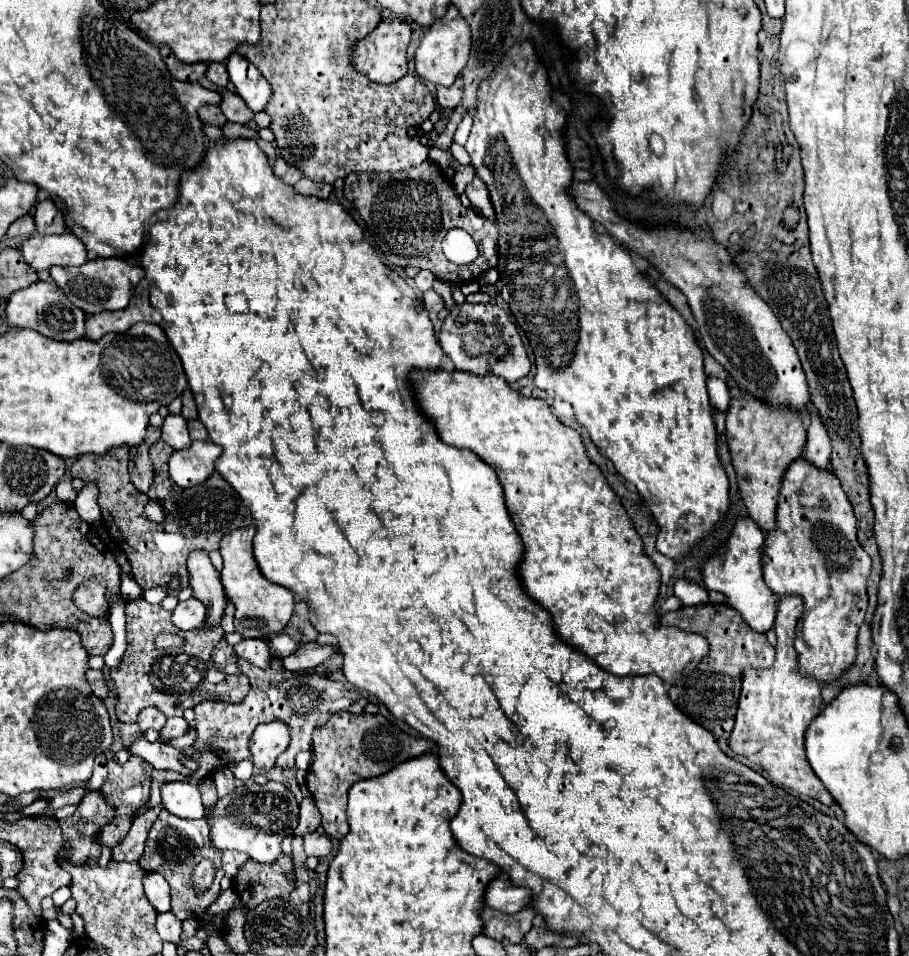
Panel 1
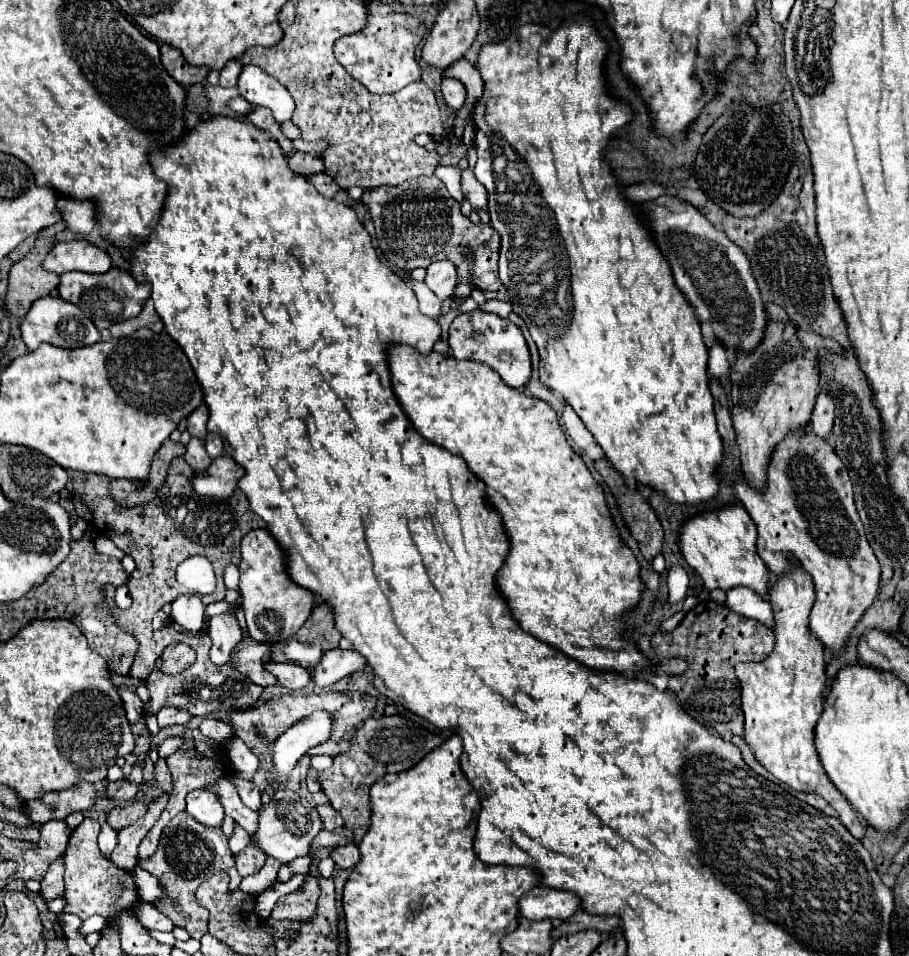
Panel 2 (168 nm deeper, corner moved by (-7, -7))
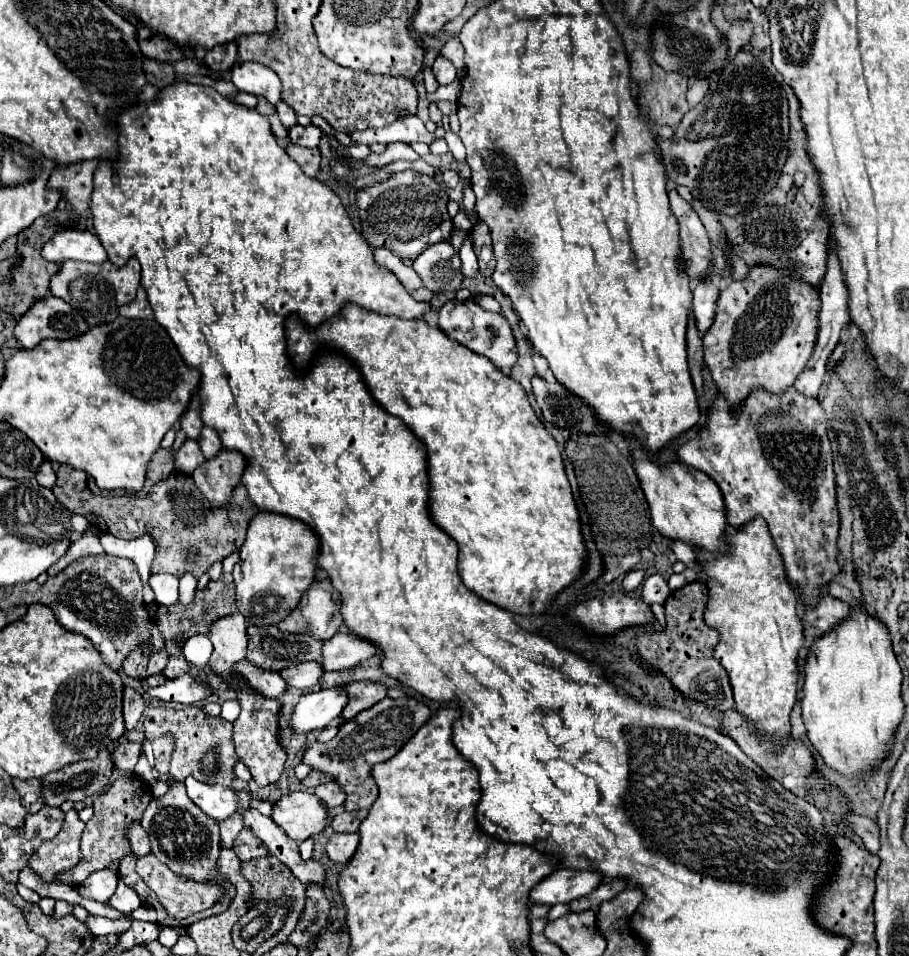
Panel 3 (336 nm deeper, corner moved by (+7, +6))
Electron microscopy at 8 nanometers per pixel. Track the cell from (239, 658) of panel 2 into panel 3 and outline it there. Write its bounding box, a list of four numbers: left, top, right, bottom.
[248,624,324,672]

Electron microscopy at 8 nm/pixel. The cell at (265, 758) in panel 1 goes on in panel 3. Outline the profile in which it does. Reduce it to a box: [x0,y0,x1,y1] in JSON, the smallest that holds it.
[290,686,348,734]

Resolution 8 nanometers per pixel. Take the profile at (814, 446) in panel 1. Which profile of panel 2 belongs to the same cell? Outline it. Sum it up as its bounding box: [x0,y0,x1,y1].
[812,393,834,439]

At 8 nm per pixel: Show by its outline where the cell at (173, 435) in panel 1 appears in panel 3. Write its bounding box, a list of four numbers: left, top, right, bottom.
[174,440,206,474]

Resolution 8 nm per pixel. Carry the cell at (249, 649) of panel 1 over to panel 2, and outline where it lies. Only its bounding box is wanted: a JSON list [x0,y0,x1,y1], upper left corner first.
[266,661,310,691]

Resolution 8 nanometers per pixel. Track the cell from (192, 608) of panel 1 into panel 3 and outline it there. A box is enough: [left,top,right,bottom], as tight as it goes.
[150,574,178,606]

